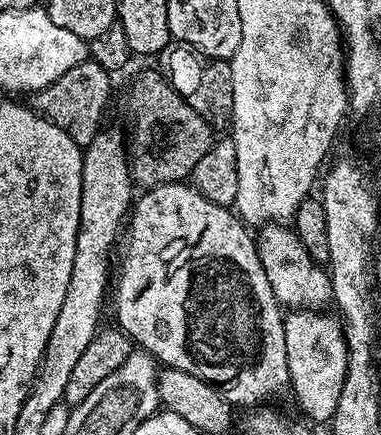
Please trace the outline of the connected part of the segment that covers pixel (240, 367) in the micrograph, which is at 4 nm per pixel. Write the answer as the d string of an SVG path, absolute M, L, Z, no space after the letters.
M189 183L172 185L155 185L144 190L145 193L136 198L127 221L129 238L125 241L125 258L121 261L121 274L117 277L117 290L112 290L111 303L117 308L116 324L144 352L153 354L162 366L179 371L187 371L209 385L214 385L230 405L240 407L259 407L269 403L272 397L281 397L290 392L289 372L287 371L287 335L285 334L285 313L281 304L275 299L275 291L271 291L271 283L267 283L267 271L263 271L263 263L257 254L257 243L254 234L232 208L211 203L203 194Z

